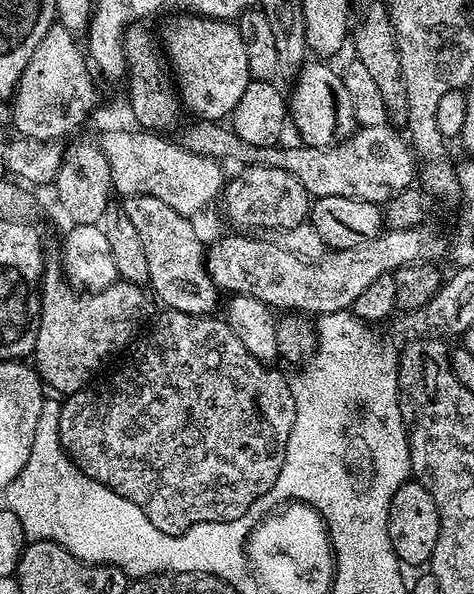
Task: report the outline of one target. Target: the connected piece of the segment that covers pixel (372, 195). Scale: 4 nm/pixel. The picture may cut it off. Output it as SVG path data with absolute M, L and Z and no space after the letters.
M388 123L383 126L360 127L348 139L329 148L289 144L289 173L299 178L310 197L349 197L372 204L384 204L409 188L417 178L417 159L406 137Z

